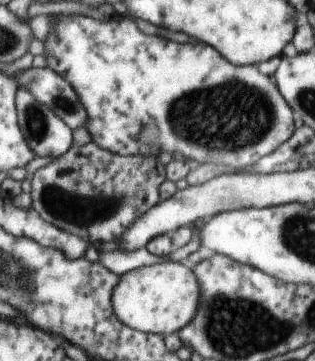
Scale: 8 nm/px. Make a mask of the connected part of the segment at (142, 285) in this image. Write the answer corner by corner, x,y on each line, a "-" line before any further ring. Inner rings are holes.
181,262
156,263
124,273
112,296
120,321
132,329
170,336
192,323
201,308
203,289
195,271

